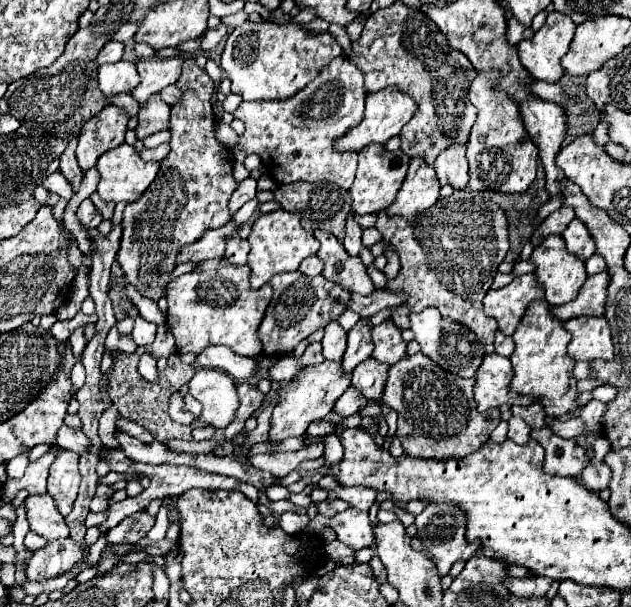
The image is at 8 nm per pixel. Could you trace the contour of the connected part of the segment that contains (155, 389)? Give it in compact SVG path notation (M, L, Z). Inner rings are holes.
M166 324L158 325L155 340L152 344L144 347L139 346L134 353L126 355L126 353L114 353L114 367L106 379L106 391L112 399L112 403L118 407L120 415L146 427L154 439L158 441L164 441L164 439L186 439L186 441L192 441L192 427L186 427L186 425L178 425L170 419L168 415L168 401L174 393L180 391L182 385L186 385L192 375L194 375L194 367L192 365L186 365L178 359L176 355L175 339ZM143 353L150 353L156 359L168 358L168 367L164 373L160 373L158 377L158 383L148 383L144 381L138 373L138 364L140 357Z

